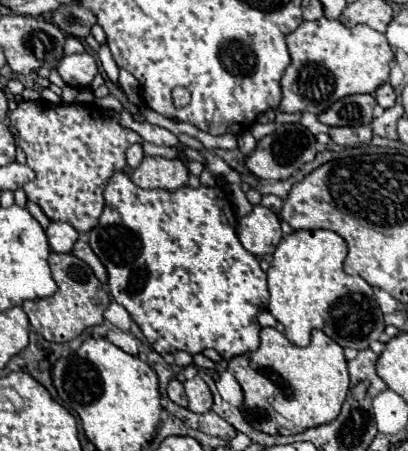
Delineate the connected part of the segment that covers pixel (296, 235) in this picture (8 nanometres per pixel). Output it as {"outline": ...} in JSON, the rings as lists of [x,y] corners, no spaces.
{"outline":[[[326,229],[294,231],[278,243],[266,273],[270,291],[268,311],[284,325],[284,335],[290,343],[306,347],[310,343],[310,331],[320,329],[340,347],[362,351],[384,331],[382,311],[372,287],[362,277],[346,275],[342,269],[346,253],[346,241]]]}

